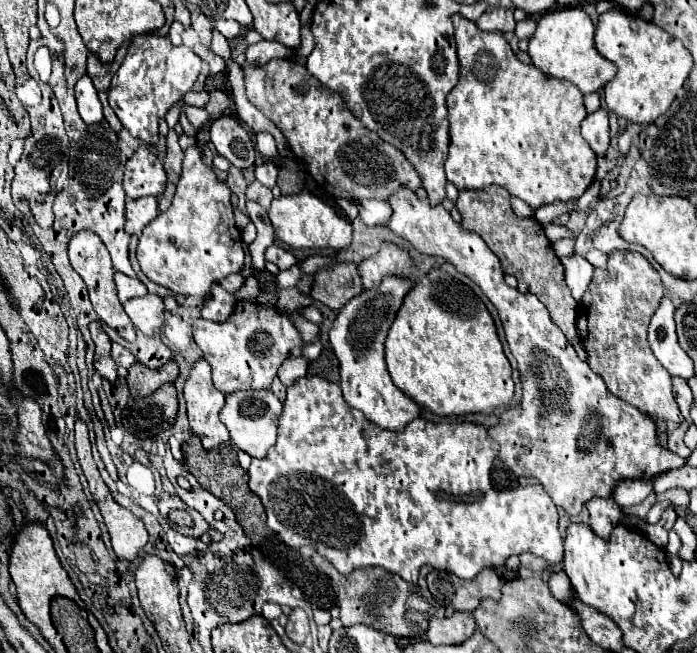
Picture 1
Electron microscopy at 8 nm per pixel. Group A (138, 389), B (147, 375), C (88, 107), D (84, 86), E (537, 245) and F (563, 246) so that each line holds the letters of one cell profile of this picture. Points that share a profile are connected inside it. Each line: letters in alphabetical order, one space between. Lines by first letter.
A B
C D
E
F

